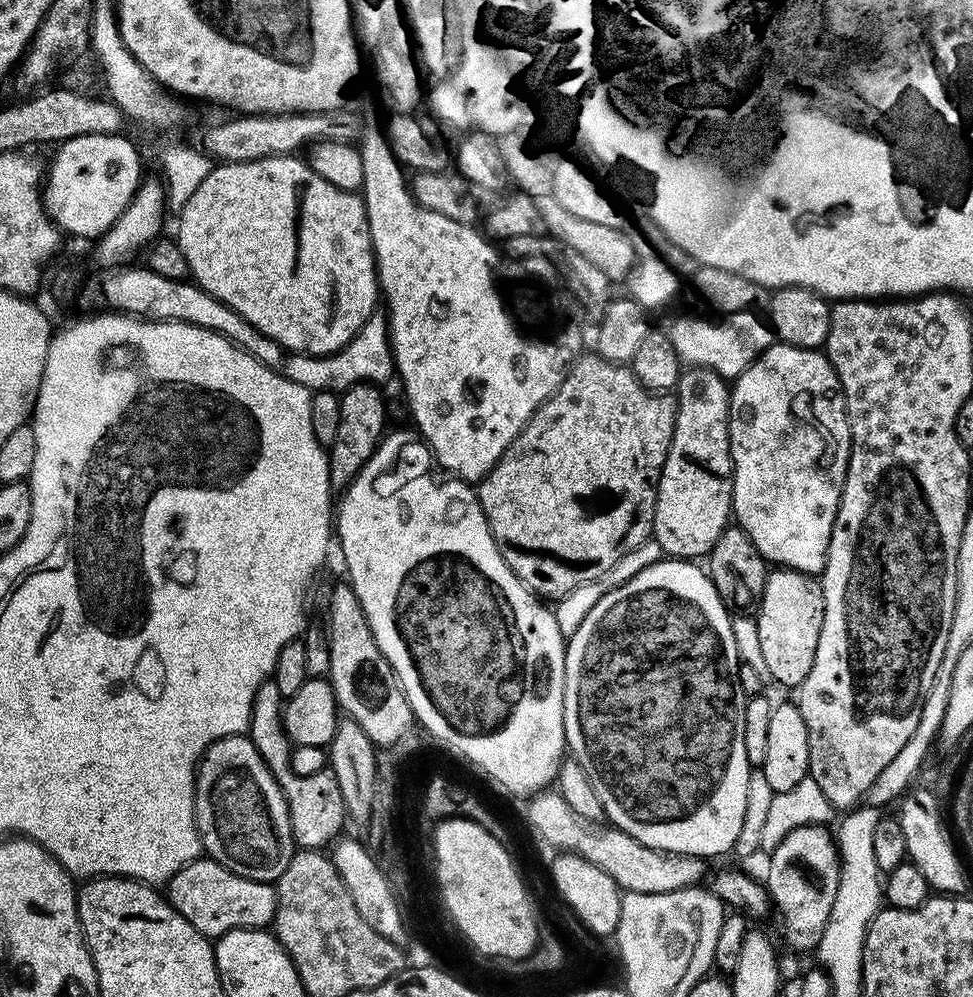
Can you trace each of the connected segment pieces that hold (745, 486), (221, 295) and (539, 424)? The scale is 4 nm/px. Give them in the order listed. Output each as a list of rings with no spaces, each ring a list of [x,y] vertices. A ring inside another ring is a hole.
[[[774,342],[741,376],[735,377],[728,394],[728,401],[730,402],[728,429],[732,455],[732,516],[735,523],[748,535],[750,542],[758,546],[758,550],[769,565],[790,568],[793,572],[804,572],[808,576],[819,577],[826,566],[830,534],[834,530],[834,518],[838,514],[852,449],[848,412],[844,408],[844,392],[840,389],[838,374],[834,374],[834,366],[823,351]]]
[[[295,155],[267,156],[257,160],[229,160],[217,163],[202,178],[202,184],[190,194],[190,198],[178,209],[180,221],[176,224],[174,241],[181,248],[188,263],[191,279],[214,298],[221,300],[230,308],[246,318],[266,338],[281,344],[285,352],[301,356],[333,356],[340,352],[358,334],[361,326],[378,308],[378,281],[376,279],[376,255],[372,249],[370,226],[364,209],[364,197],[356,192],[347,192],[322,178],[314,169],[308,167],[303,159]]]
[[[589,354],[577,355],[564,380],[544,405],[526,422],[526,426],[514,438],[514,442],[502,454],[502,458],[485,475],[478,484],[480,505],[488,519],[490,534],[502,554],[502,558],[510,566],[510,570],[527,588],[532,589],[537,597],[559,598],[570,594],[574,586],[582,586],[582,582],[590,582],[598,578],[598,574],[606,574],[622,554],[634,550],[643,540],[649,539],[654,522],[654,506],[656,505],[656,483],[660,481],[662,466],[666,462],[666,454],[670,450],[670,442],[674,434],[676,421],[676,402],[671,395],[649,392],[638,382],[631,367],[609,364],[602,357]]]

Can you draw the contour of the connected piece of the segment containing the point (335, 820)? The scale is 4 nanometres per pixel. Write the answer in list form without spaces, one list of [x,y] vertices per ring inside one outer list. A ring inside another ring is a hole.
[[[275,679],[263,680],[258,686],[258,690],[254,694],[246,735],[249,740],[254,742],[258,754],[262,754],[266,766],[272,771],[278,786],[284,792],[290,814],[292,837],[297,849],[320,850],[331,845],[334,838],[341,835],[342,829],[340,827],[346,824],[344,799],[342,798],[342,790],[338,790],[338,778],[328,766],[318,770],[318,774],[310,774],[309,776],[294,774],[294,770],[288,767],[290,741],[284,733],[282,697]]]

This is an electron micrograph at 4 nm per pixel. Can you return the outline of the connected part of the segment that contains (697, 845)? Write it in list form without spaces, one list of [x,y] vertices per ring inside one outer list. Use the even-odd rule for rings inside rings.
[[[662,558],[654,566],[648,566],[646,570],[634,574],[634,578],[630,578],[630,582],[626,582],[622,586],[610,590],[610,594],[598,598],[598,603],[594,606],[594,610],[590,610],[590,614],[586,614],[586,618],[582,618],[582,626],[578,626],[578,630],[574,630],[574,634],[567,637],[564,649],[566,654],[566,666],[564,667],[564,743],[571,759],[577,760],[582,766],[582,770],[586,770],[586,778],[590,778],[590,786],[594,790],[594,794],[598,794],[598,798],[602,802],[605,817],[615,827],[621,828],[638,842],[642,842],[651,848],[657,848],[660,852],[677,852],[678,854],[709,858],[708,856],[720,856],[723,852],[731,853],[733,851],[739,830],[742,829],[743,816],[746,814],[747,780],[750,771],[750,765],[746,758],[746,706],[748,705],[749,697],[745,696],[739,682],[741,659],[738,646],[735,645],[734,630],[732,629],[733,617],[730,615],[730,609],[722,602],[722,598],[707,571],[701,565],[699,568],[696,564],[699,563],[689,562],[684,558]]]

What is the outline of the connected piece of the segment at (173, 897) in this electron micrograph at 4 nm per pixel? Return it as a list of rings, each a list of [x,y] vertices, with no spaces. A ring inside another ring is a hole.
[[[197,858],[190,861],[182,870],[174,873],[166,881],[166,899],[172,908],[194,926],[203,936],[219,938],[235,928],[267,929],[276,918],[276,890],[271,883],[262,880],[251,880],[245,876],[234,874],[226,866],[222,866],[211,858]]]

